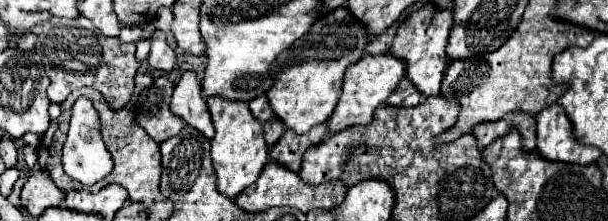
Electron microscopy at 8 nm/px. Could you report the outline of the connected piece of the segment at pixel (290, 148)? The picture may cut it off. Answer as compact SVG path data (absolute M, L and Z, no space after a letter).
M318 124L308 134L302 134L302 136L294 134L294 130L286 130L282 134L282 138L270 148L270 156L272 156L272 160L282 162L286 168L298 172L304 152L310 146L322 142L322 138L326 138L326 132L328 132L326 124Z

